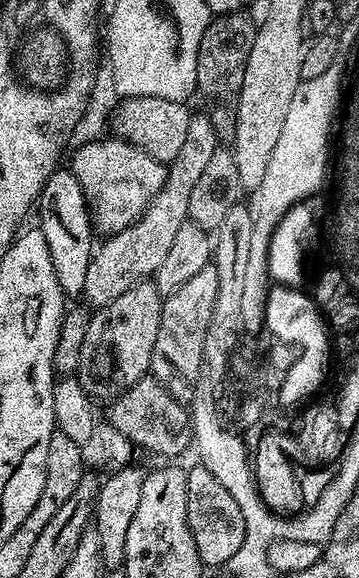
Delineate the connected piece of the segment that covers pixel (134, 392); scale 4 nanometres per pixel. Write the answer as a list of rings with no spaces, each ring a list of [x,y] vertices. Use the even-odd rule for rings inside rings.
[[[151,375],[138,379],[122,396],[107,406],[106,421],[126,437],[133,446],[149,449],[164,459],[176,459],[193,444],[192,418],[187,404],[181,403],[162,387],[162,383]]]

